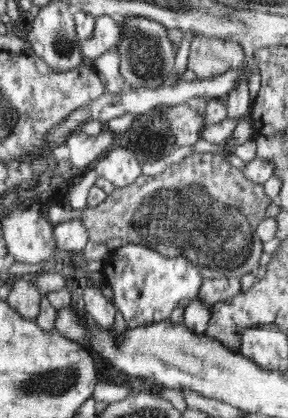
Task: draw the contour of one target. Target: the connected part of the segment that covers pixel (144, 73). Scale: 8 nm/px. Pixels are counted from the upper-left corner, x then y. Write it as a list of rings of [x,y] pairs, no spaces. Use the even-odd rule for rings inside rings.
[[[120,17],[123,29],[115,49],[120,57],[120,73],[126,86],[156,89],[164,85],[167,77],[175,71],[177,48],[169,41],[167,28],[145,17]]]

